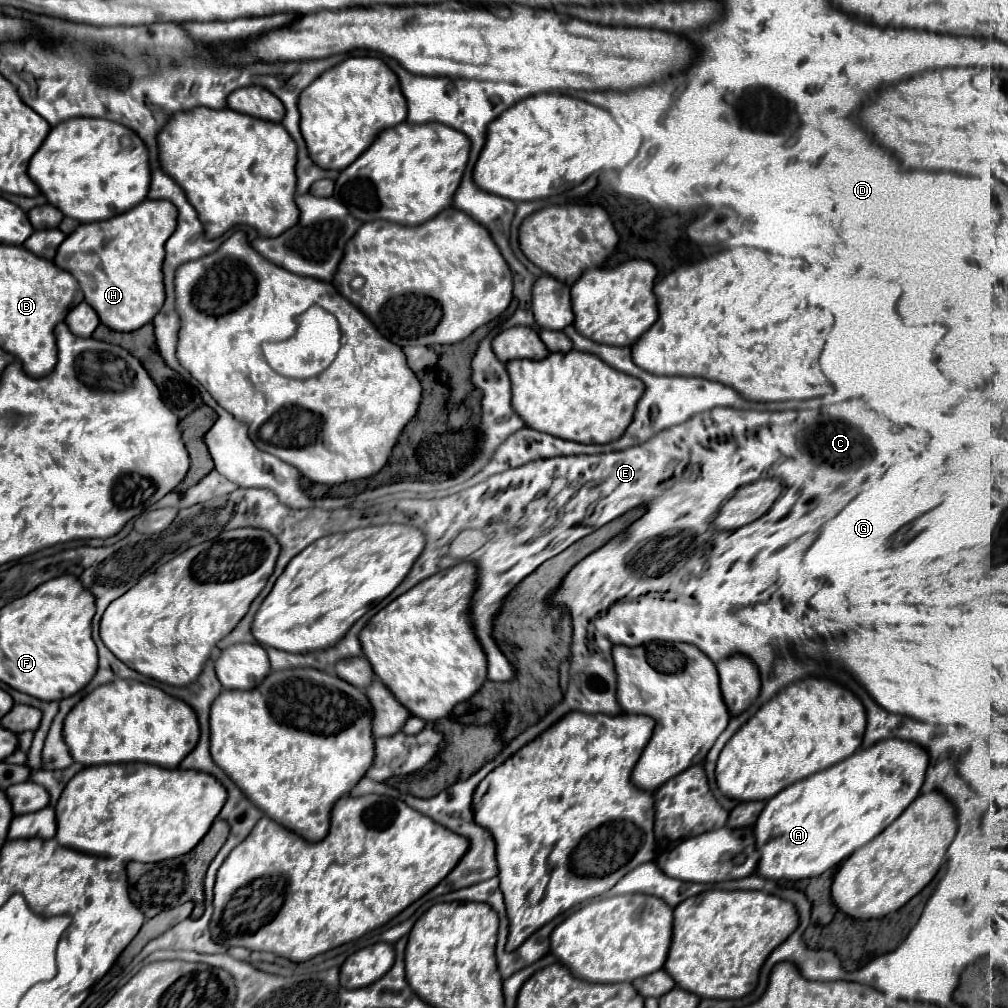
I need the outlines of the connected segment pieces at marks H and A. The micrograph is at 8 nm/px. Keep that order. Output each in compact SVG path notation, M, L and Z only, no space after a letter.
M144 200L142 204L110 220L80 224L60 244L54 264L58 264L62 270L68 270L74 278L78 278L78 284L84 292L84 300L98 312L102 324L118 332L138 330L144 324L152 322L152 318L160 312L164 304L166 298L164 276L162 276L164 244L176 230L176 218L178 218L178 208L170 200Z
M888 738L868 748L860 748L850 758L780 790L766 800L766 806L754 824L756 848L760 854L756 872L772 880L802 880L820 876L822 872L834 868L846 856L850 856L850 852L878 836L882 828L886 828L906 810L906 806L920 794L926 768L928 752L922 746L900 738Z

